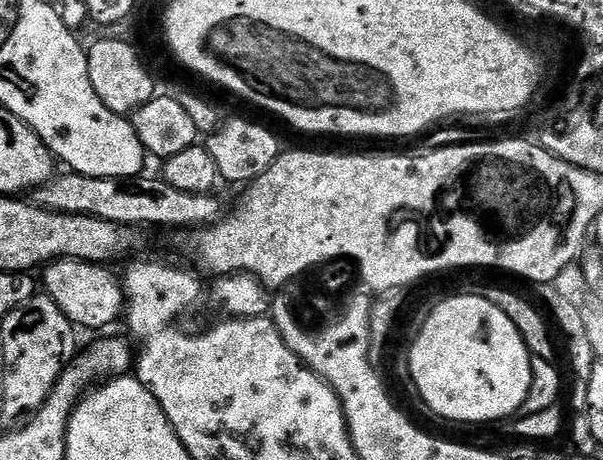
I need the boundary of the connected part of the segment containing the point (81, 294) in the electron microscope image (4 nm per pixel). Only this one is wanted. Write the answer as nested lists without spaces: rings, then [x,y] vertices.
[[[63,257],[45,266],[42,281],[46,284],[45,296],[51,297],[68,315],[68,319],[79,330],[106,329],[114,320],[121,318],[126,304],[122,282],[109,273],[107,266],[93,261],[77,261],[75,257]]]

